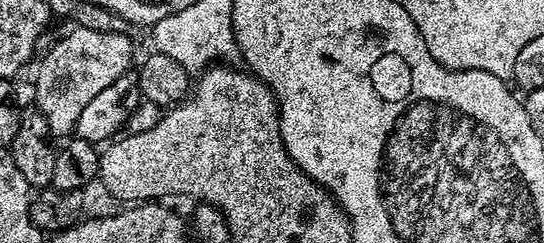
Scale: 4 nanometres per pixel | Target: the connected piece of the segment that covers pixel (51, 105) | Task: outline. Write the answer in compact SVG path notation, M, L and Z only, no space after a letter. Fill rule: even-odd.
M71 30L51 51L35 78L35 102L37 110L47 118L50 133L70 135L77 124L77 116L85 112L85 104L97 96L97 92L105 92L105 88L116 85L119 78L131 66L131 42L123 34L114 34L111 30Z

